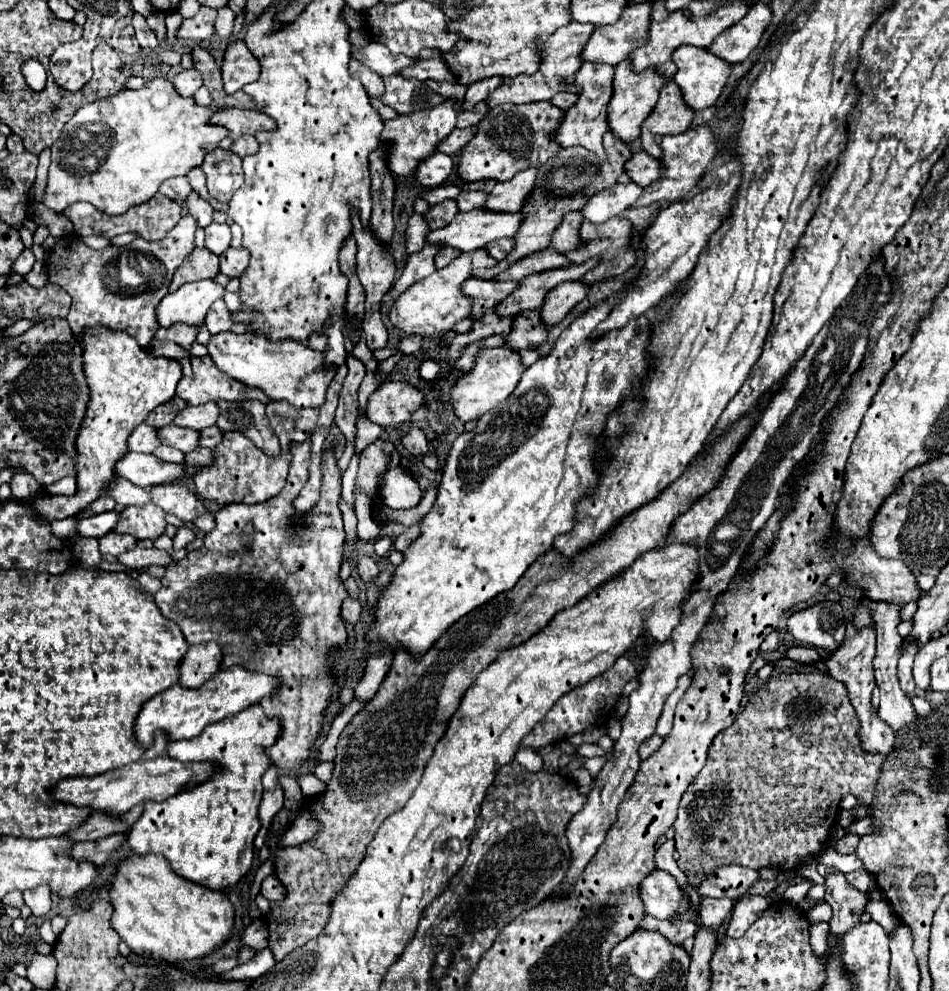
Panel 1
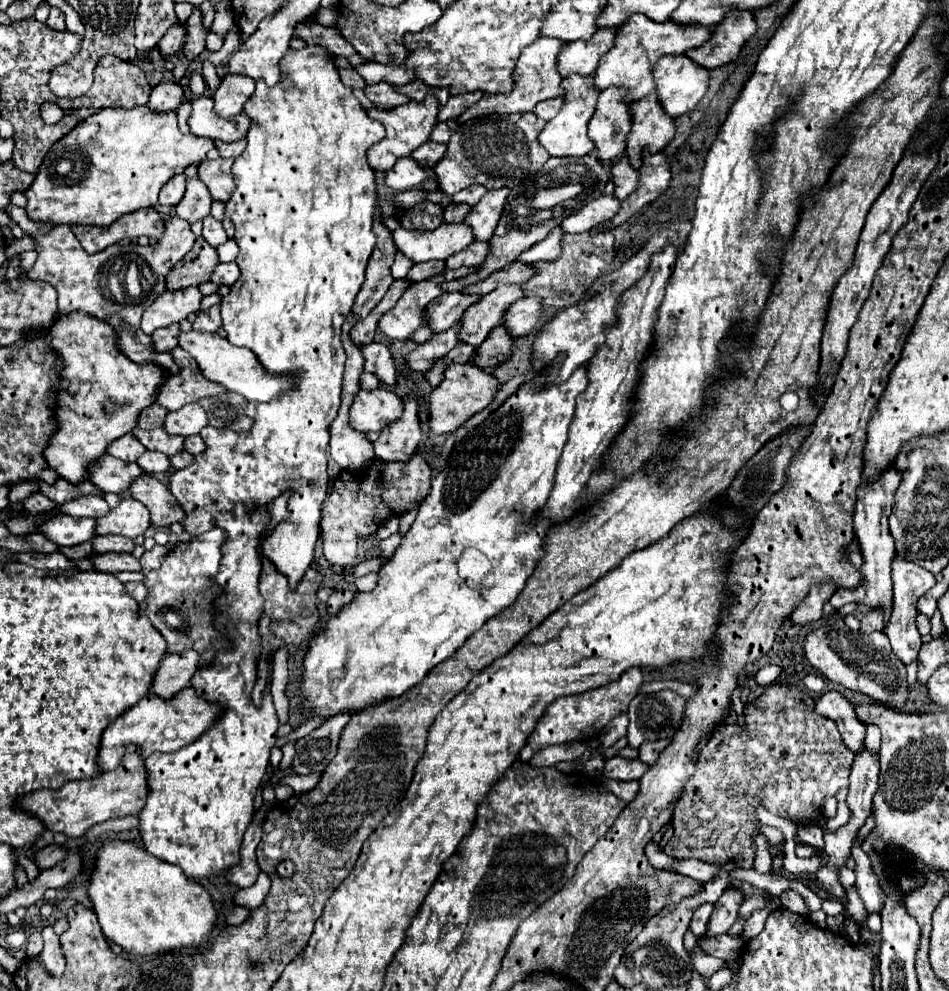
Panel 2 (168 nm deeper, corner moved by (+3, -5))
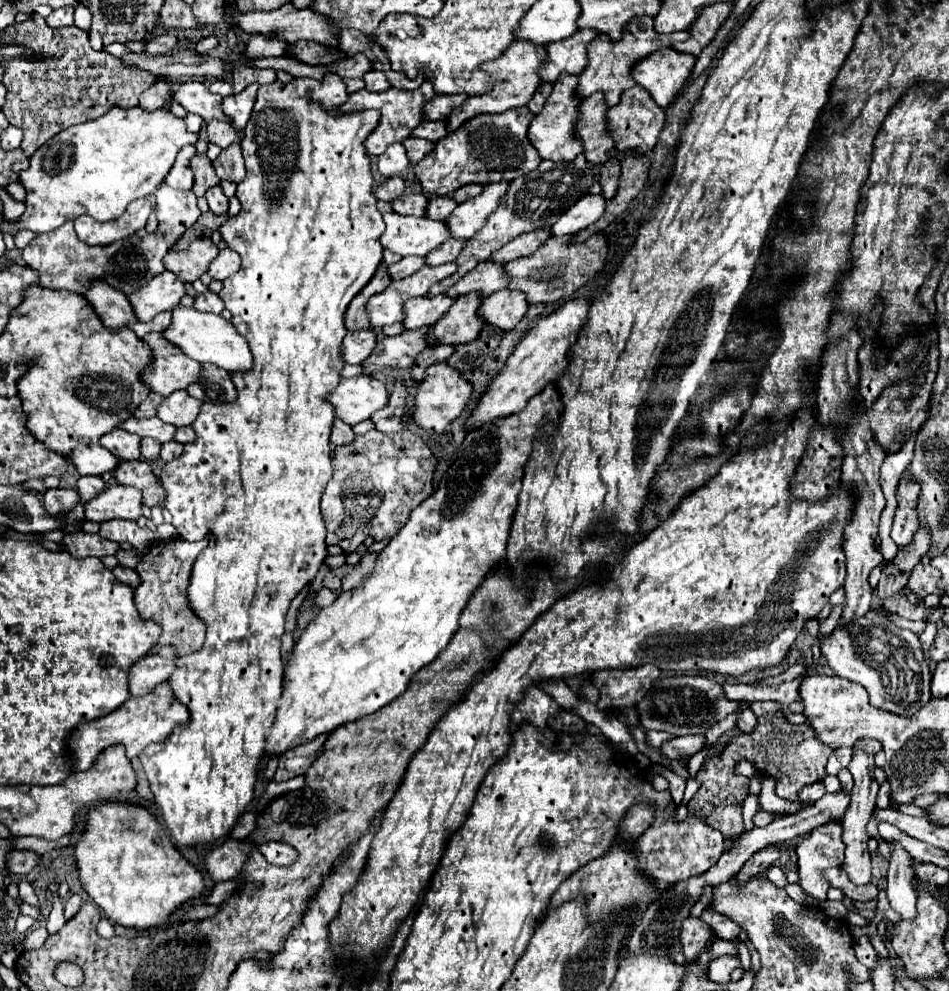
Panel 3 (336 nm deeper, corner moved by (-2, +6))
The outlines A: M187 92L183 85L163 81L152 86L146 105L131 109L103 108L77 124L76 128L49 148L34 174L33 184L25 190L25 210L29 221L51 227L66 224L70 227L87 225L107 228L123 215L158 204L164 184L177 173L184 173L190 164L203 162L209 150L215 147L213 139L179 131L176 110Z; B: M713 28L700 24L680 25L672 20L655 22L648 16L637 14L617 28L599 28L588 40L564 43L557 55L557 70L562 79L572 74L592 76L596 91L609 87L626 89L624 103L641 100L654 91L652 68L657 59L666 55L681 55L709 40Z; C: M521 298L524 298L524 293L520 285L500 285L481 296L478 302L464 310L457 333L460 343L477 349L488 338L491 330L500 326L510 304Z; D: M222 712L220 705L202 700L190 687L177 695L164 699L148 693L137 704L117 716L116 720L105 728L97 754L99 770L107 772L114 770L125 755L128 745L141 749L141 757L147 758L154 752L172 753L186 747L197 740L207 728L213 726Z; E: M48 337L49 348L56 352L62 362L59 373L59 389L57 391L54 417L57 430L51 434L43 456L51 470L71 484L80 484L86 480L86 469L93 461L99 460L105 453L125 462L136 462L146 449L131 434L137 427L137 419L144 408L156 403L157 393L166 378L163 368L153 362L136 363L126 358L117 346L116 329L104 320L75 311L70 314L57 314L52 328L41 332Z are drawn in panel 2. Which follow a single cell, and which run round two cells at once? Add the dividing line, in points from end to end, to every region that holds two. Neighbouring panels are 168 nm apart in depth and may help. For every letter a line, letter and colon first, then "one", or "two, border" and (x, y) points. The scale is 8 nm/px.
A: two, border (146, 105), (150, 110), (156, 112), (175, 111)
B: two, border (617, 28), (613, 33), (612, 43), (597, 60), (596, 69), (592, 75)
C: one
D: one
E: two, border (130, 433), (125, 433), (115, 439), (105, 449), (106, 452)

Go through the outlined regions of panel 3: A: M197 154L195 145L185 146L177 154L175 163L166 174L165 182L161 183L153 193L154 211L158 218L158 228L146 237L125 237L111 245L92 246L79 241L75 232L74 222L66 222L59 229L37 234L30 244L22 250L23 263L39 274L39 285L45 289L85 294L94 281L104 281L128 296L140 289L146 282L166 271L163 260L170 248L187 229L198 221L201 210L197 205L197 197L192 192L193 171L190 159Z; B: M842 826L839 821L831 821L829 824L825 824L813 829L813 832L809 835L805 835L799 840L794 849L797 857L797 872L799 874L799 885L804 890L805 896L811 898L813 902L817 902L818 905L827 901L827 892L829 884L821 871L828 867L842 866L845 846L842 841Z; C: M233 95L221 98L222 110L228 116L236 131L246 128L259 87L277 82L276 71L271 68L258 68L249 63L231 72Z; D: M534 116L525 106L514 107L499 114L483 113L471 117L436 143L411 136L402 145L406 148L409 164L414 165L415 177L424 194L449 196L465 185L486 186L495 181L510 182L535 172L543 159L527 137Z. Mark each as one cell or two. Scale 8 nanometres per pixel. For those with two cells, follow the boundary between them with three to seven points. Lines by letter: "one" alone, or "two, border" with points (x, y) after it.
A: two, border (164, 182), (173, 188), (190, 190)
B: one
C: two, border (260, 86), (256, 82), (250, 83), (239, 92), (233, 94)
D: two, border (436, 143), (433, 149), (415, 166)

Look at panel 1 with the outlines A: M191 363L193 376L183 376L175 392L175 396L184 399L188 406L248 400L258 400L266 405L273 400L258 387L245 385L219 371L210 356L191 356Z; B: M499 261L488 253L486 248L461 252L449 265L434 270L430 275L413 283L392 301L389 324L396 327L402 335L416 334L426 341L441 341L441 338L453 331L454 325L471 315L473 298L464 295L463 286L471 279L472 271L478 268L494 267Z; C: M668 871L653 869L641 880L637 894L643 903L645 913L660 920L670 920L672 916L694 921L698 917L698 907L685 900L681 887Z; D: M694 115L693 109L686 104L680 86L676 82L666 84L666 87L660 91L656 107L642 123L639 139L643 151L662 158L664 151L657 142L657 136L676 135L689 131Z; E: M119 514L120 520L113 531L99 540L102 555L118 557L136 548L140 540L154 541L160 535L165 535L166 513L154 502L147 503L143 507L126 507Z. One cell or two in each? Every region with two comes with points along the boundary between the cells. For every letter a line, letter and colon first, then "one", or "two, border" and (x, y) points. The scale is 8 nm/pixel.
A: one
B: one
C: one
D: one
E: two, border (113, 530), (122, 534), (130, 534), (138, 540)

